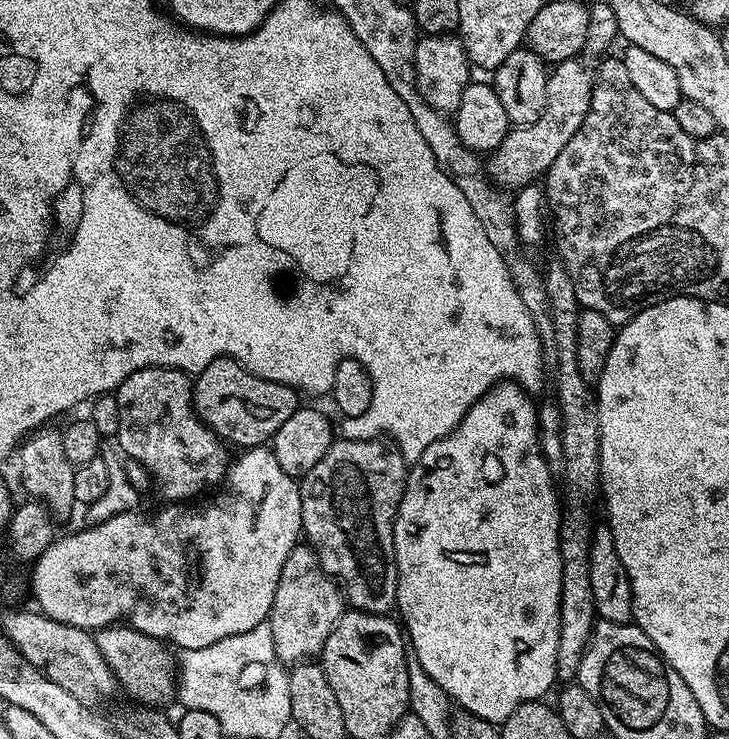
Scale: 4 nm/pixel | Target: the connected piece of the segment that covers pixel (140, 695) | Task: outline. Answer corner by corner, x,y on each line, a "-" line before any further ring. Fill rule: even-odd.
125,624
99,629
94,637
104,660
116,676
119,687
144,703
141,705
156,708
164,706
160,704
175,697
178,686
176,660
163,649
165,647
158,640

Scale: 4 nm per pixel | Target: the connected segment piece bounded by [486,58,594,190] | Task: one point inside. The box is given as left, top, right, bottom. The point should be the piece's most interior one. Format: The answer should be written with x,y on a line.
523,157

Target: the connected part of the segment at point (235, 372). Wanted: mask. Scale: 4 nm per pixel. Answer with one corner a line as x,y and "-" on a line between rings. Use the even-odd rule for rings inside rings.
228,356
210,362
210,366
195,377
192,402
200,421
229,445
237,444
240,450
267,445
279,427
302,404
295,388
258,378

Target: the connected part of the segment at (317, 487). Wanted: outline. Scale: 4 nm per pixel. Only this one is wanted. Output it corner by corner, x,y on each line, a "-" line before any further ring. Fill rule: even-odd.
337,439
324,457
299,481
302,498
302,536
318,554
329,576
346,590
346,600
357,612
388,614
396,606
396,555
394,522
409,469
400,451
383,439
352,441

